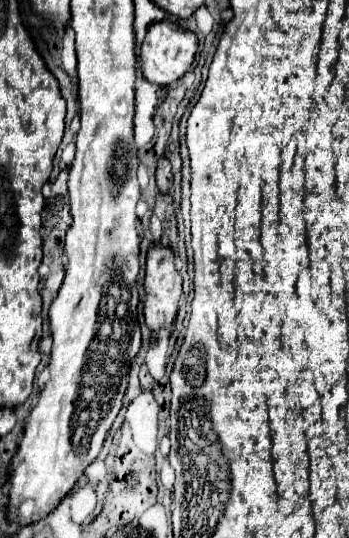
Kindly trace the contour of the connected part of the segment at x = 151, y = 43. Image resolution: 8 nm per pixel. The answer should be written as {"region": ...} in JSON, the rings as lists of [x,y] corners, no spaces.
{"region":[[[168,19],[154,23],[148,27],[146,39],[142,43],[142,73],[150,83],[166,87],[166,85],[174,83],[176,79],[180,79],[190,69],[196,49],[198,49],[198,39],[192,31],[178,27],[178,25],[170,23]]]}

